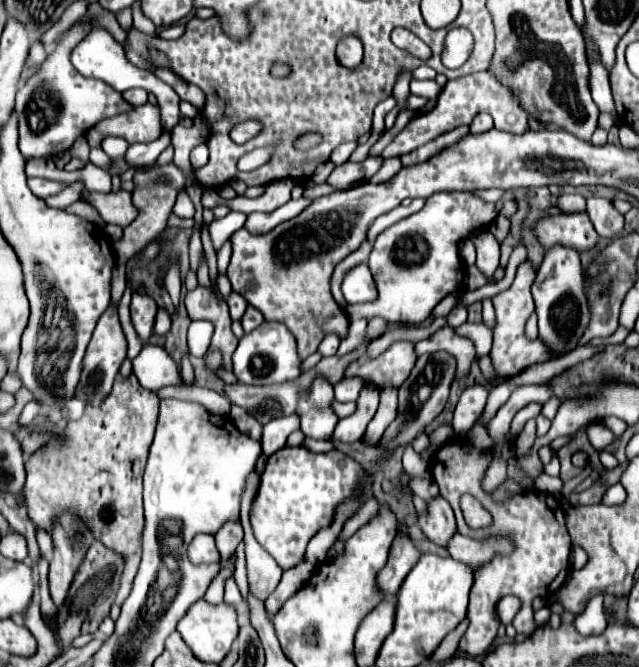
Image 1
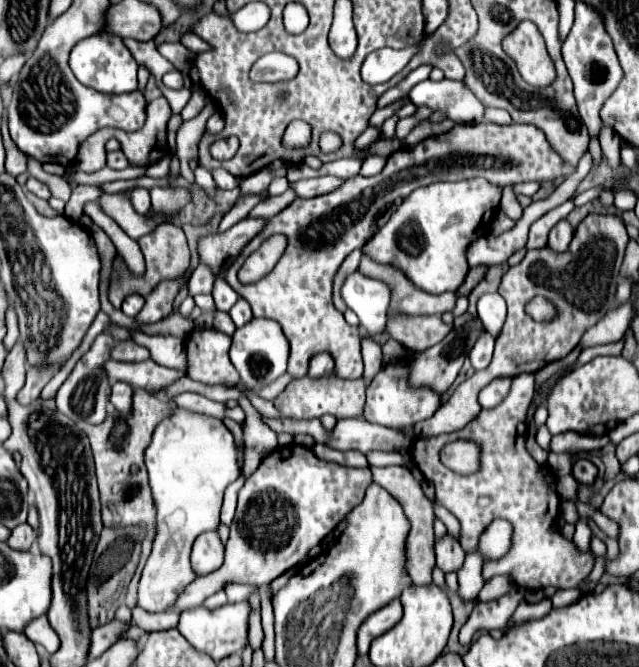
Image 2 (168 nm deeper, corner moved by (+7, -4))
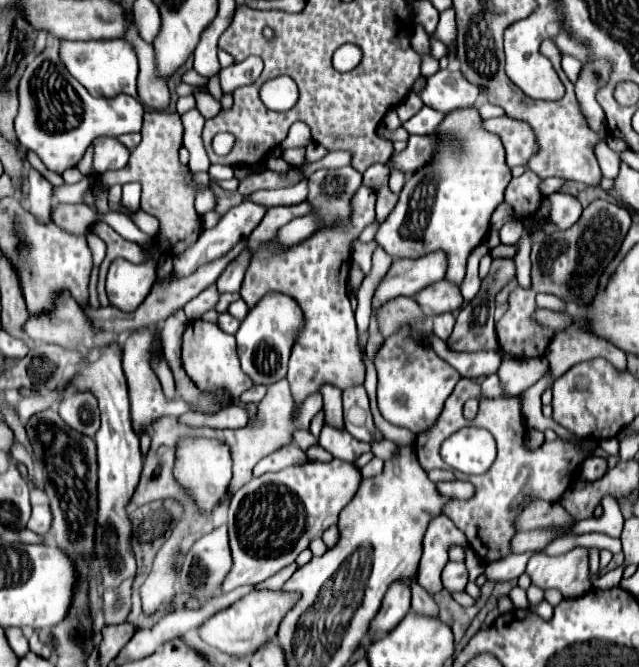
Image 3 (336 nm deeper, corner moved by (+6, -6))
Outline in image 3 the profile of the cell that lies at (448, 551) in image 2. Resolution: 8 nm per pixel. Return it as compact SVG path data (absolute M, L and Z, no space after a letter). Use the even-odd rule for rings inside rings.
M448 561L442 571L442 583L444 583L444 589L448 589L448 591L464 591L464 587L468 583L466 565Z

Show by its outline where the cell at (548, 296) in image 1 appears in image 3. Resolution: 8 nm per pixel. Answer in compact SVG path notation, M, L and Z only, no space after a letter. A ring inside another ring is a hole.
M552 193L548 199L552 203L550 221L554 223L554 227L560 229L560 231L570 229L582 213L582 207L580 207L578 199L572 197L572 195L562 195L562 193Z

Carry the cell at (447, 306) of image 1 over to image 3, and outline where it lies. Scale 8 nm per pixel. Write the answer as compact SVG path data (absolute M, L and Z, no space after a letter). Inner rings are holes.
M500 244L498 247L494 247L492 251L490 251L490 255L492 255L492 259L508 259L508 257L514 257L514 253L517 252L517 244L513 246Z

